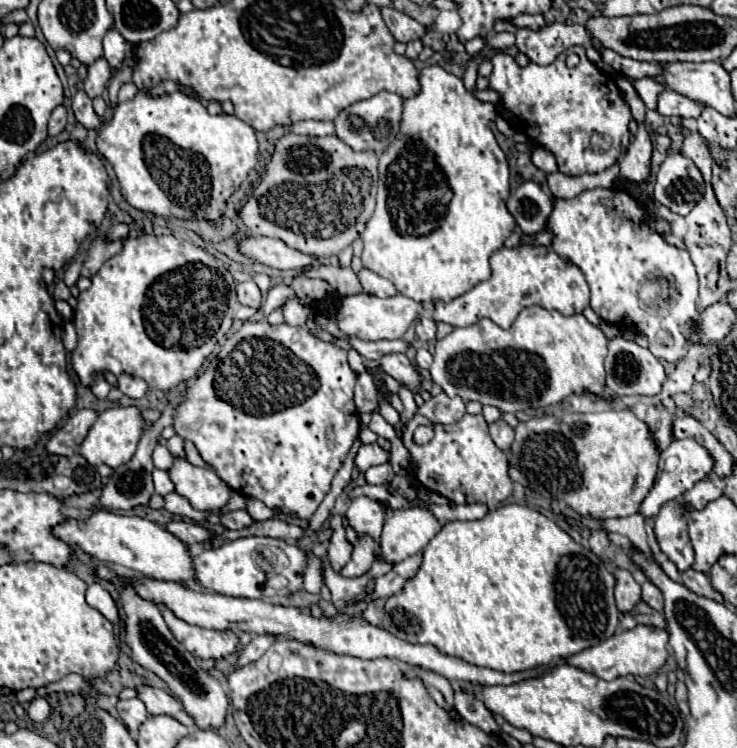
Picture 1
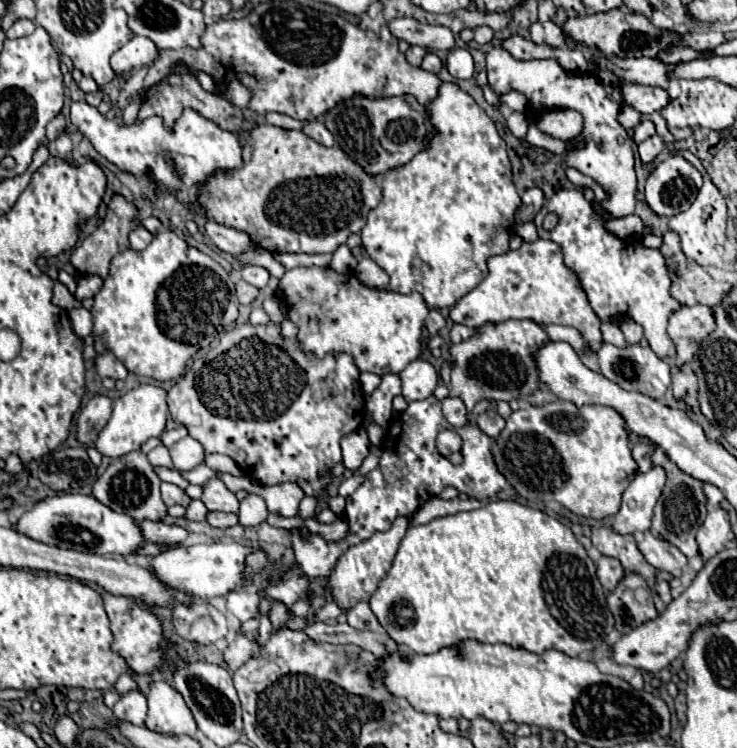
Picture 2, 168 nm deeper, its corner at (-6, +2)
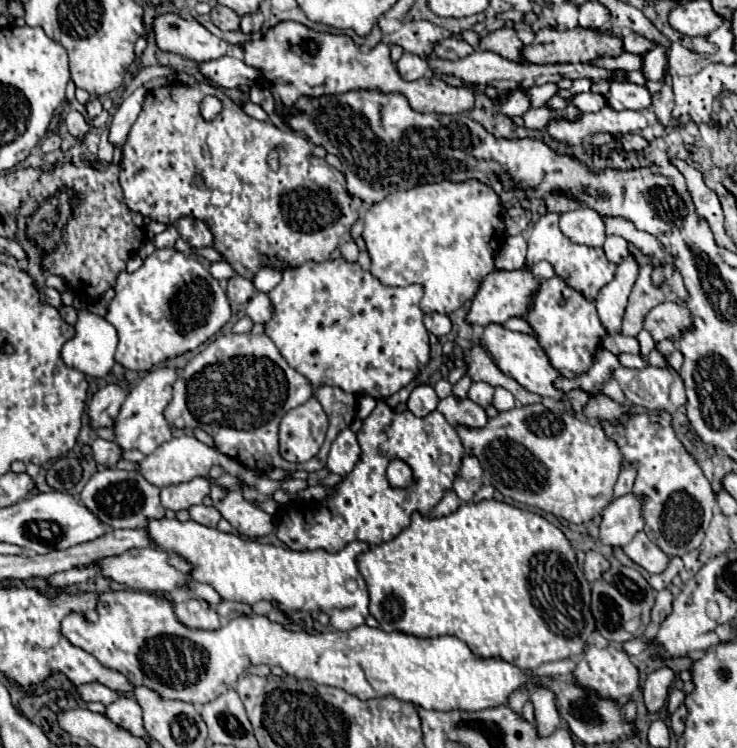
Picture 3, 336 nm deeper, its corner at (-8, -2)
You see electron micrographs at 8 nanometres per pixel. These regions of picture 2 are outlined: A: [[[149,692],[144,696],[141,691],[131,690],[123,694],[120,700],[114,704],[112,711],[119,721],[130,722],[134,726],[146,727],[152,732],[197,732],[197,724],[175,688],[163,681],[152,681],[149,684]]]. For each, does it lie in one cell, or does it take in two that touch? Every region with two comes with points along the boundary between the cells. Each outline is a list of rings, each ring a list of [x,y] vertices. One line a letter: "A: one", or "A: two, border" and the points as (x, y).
A: two, border (145, 696), (147, 706), (144, 718), (145, 726)

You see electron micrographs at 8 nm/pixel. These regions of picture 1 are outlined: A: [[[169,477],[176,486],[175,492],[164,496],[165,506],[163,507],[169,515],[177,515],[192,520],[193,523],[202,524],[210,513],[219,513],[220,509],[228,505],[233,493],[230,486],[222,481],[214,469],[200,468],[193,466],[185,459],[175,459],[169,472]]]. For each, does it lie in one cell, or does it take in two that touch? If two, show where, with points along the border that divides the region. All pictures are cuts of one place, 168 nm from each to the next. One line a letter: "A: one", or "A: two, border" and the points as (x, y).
A: two, border (175, 492), (182, 495), (195, 509), (211, 512)

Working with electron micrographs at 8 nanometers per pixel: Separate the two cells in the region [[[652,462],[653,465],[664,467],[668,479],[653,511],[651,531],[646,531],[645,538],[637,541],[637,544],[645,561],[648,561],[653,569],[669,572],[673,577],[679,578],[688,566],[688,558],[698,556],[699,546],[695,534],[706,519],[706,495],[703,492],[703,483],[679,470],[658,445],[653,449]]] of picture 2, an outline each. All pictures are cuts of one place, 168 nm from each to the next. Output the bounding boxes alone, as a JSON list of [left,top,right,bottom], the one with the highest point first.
[[651,445,708,558],[637,531,688,578]]

